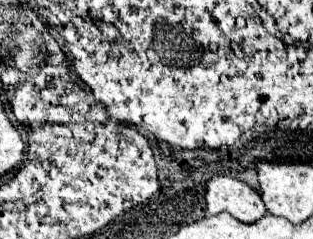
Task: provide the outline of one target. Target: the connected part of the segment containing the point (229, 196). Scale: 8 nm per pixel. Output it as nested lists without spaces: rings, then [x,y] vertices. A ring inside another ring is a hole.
[[[212,177],[208,181],[206,203],[210,215],[226,211],[242,223],[256,223],[266,215],[266,205],[260,193],[250,185],[230,177]]]

